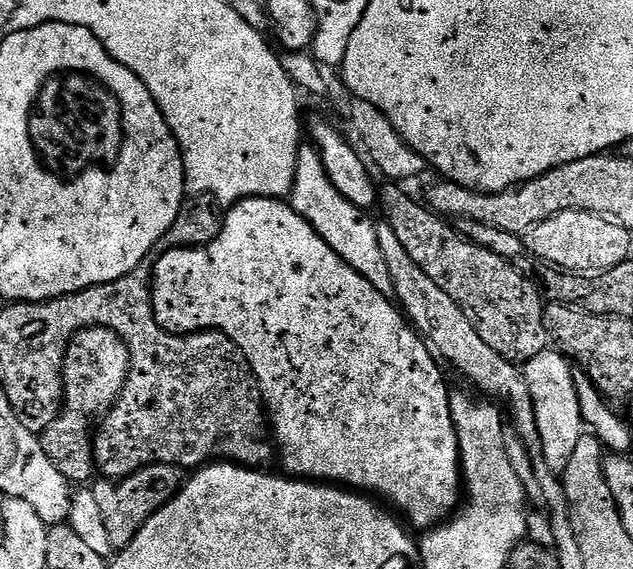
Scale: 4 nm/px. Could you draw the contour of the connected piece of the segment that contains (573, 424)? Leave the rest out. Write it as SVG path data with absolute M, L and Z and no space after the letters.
M548 350L537 354L537 358L533 358L529 363L522 365L522 370L525 382L529 386L529 394L533 398L533 410L537 414L537 430L541 430L541 446L545 446L545 458L549 461L549 470L561 474L565 470L565 466L569 466L577 442L581 442L581 438L585 435L581 406L577 402L573 365L562 352Z

